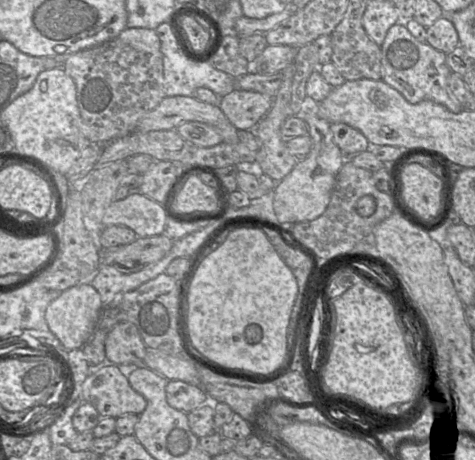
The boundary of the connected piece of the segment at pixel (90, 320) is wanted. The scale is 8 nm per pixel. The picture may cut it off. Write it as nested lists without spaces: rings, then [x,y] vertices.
[[[79,283],[62,291],[48,305],[45,311],[45,321],[66,350],[80,349],[94,332],[102,306],[99,292],[90,283]]]

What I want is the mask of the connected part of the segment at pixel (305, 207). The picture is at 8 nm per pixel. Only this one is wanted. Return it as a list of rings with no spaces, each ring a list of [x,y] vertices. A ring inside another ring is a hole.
[[[307,96],[297,114],[308,125],[312,149],[307,158],[299,161],[294,169],[274,188],[273,209],[280,223],[308,222],[321,216],[330,202],[336,176],[347,160],[333,140],[331,124],[318,115],[318,104]]]

